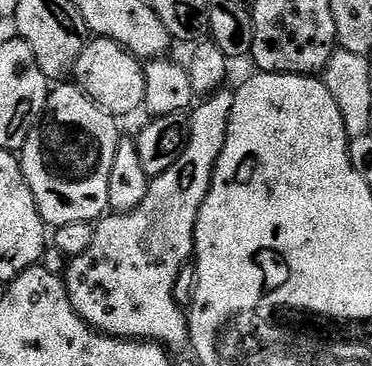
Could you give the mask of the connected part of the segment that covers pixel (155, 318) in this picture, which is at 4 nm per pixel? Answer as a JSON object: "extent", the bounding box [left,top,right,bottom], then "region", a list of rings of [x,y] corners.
{"extent":[63,90,234,349],"region":[[[227,90],[204,96],[192,108],[189,140],[179,161],[150,182],[147,197],[135,209],[106,214],[94,226],[91,246],[68,260],[63,278],[71,305],[102,335],[160,343],[166,349],[188,344],[189,324],[186,312],[175,301],[175,281],[190,262],[195,221],[227,141],[234,96]]]}

